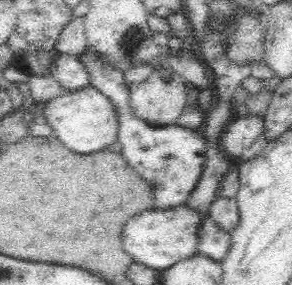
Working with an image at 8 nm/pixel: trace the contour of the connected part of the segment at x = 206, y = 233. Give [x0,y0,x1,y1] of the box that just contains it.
[198,215,230,262]

